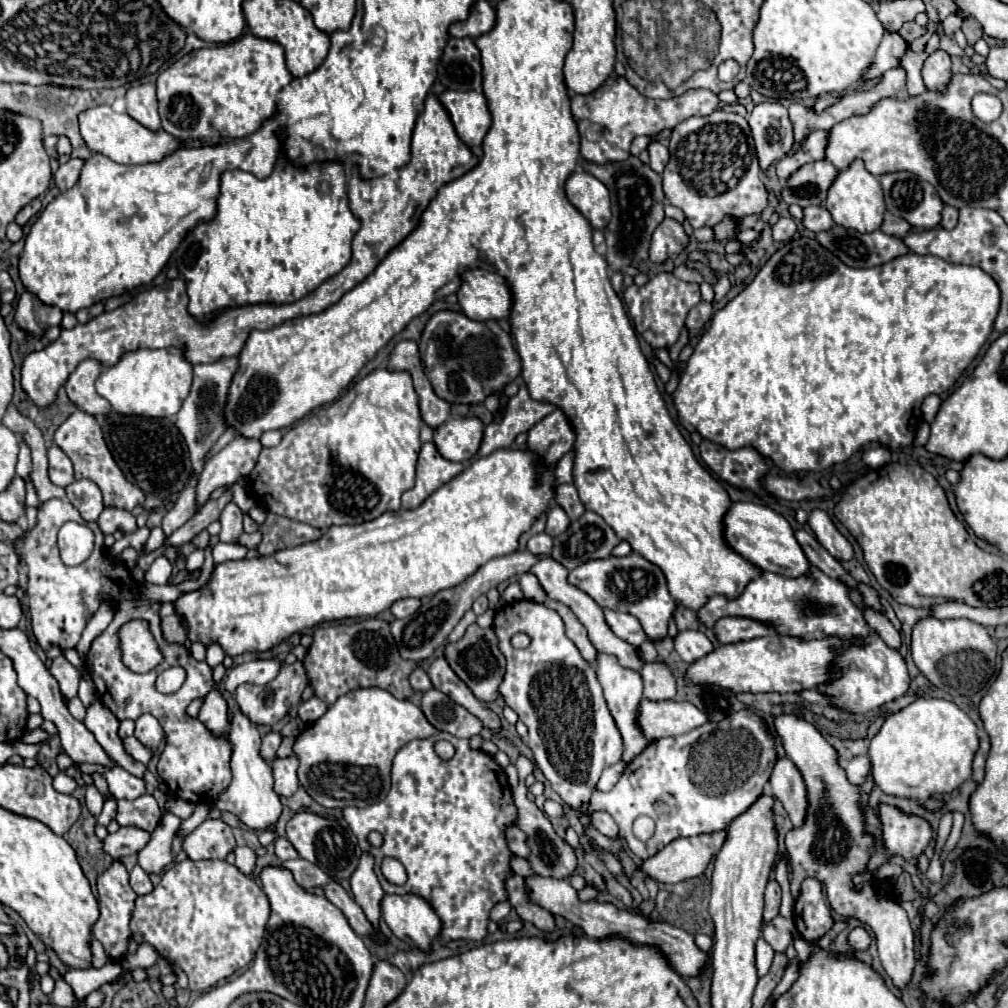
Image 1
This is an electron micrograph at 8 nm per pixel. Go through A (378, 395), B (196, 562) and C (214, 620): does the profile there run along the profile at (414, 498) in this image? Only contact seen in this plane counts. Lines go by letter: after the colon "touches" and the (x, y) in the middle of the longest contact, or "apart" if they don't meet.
A: touches (414, 476)
B: apart
C: touches (434, 491)

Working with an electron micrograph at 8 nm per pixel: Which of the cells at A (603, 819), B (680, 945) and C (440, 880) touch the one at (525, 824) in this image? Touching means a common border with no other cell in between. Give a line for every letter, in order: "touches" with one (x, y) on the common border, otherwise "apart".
A: apart
B: touches (550, 876)
C: touches (514, 806)

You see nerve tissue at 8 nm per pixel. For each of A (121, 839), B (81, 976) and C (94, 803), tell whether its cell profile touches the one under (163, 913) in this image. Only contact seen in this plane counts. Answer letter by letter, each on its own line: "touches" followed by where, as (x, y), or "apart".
A: apart
B: apart
C: apart

